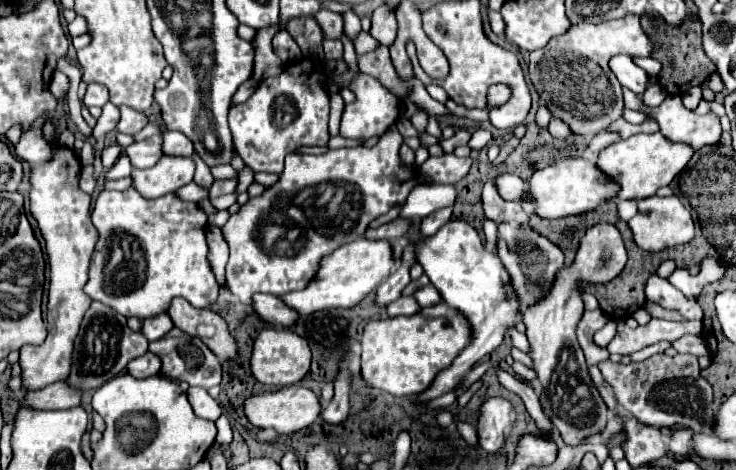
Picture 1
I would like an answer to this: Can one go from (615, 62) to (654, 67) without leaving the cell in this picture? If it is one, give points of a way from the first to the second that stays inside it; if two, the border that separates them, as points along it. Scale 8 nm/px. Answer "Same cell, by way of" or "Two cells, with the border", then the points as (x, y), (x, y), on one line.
Two cells, with the border (632, 57), (634, 64), (636, 64), (636, 66), (639, 66), (640, 68), (643, 68), (649, 75)

